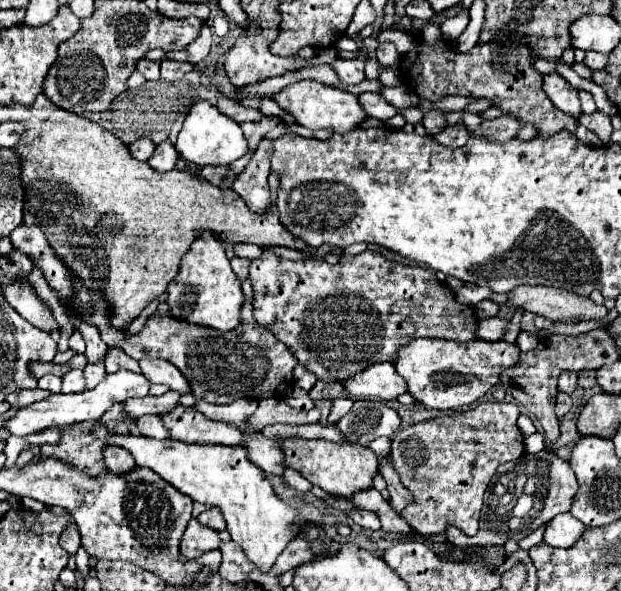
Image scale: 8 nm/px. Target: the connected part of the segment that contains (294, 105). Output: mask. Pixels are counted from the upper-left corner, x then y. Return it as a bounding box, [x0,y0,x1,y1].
[274,80,368,134]

